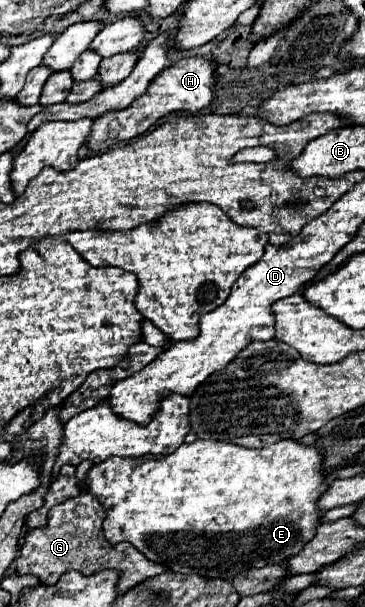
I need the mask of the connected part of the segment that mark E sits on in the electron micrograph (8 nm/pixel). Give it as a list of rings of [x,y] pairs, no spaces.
[[[196,440],[192,444],[182,444],[168,456],[112,456],[92,466],[86,476],[86,490],[98,496],[106,510],[102,528],[110,544],[130,542],[152,562],[180,574],[198,574],[208,580],[232,580],[252,568],[284,564],[314,538],[322,520],[316,500],[328,490],[322,462],[322,452],[318,448],[300,444],[298,440],[280,440],[264,448]]]

